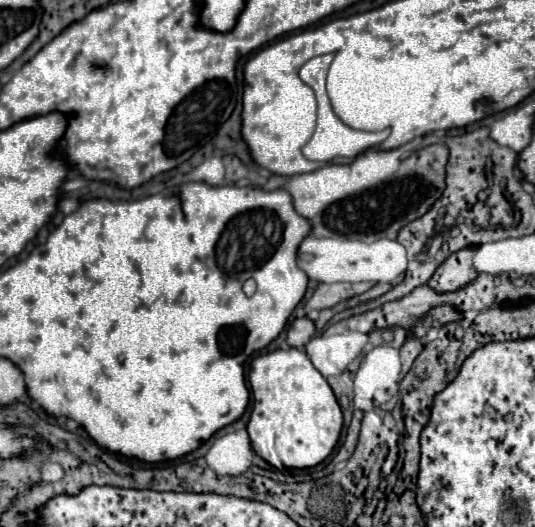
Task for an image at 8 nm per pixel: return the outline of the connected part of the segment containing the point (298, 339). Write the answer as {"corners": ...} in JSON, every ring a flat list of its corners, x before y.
{"corners":[[296,318,290,328,288,328,288,334,286,334,286,342,294,348,304,348,304,344,314,336,316,328,314,328,314,322,308,320,308,318]]}

